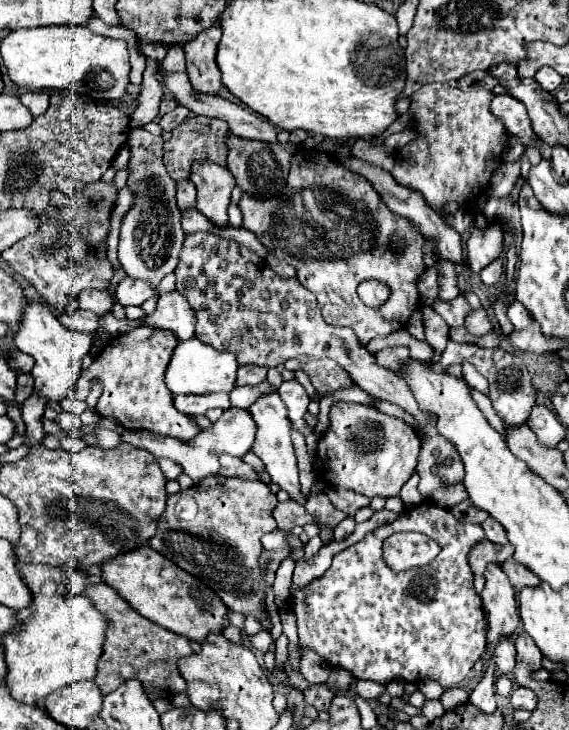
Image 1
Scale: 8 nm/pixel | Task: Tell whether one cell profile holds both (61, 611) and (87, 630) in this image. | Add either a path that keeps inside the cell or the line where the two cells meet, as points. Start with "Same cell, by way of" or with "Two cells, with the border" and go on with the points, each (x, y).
Same cell, by way of (76, 632)

